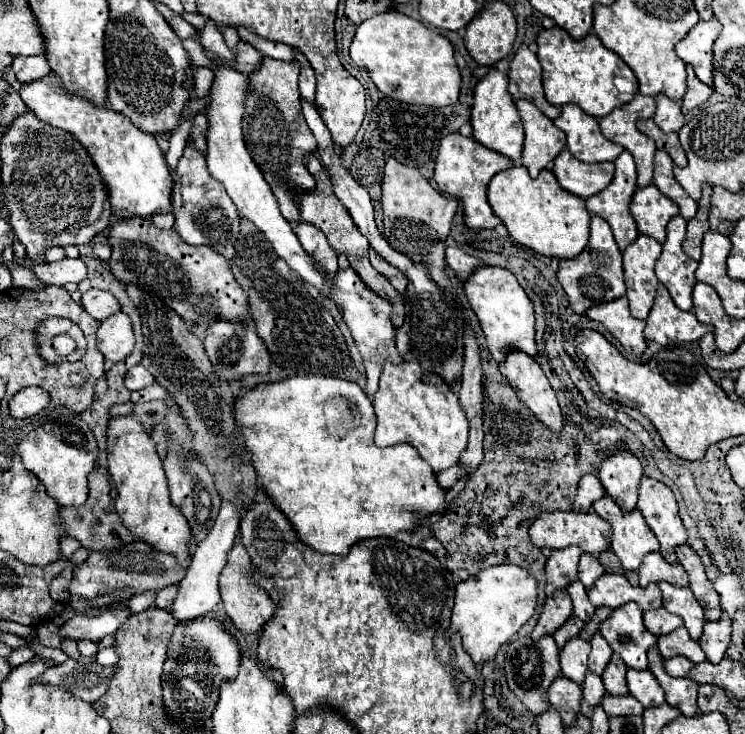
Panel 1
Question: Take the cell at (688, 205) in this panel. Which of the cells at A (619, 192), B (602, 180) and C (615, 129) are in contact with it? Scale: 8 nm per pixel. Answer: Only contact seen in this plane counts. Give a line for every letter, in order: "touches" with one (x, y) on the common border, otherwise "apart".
A: apart
B: apart
C: touches (653, 165)

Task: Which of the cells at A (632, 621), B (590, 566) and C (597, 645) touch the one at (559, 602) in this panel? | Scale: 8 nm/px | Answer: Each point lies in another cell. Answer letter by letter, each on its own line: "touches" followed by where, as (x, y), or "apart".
A: apart
B: apart
C: apart

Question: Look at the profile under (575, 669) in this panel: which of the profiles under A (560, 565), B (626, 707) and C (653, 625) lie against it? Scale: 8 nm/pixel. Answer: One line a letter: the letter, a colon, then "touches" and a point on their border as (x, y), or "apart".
A: apart
B: apart
C: apart

